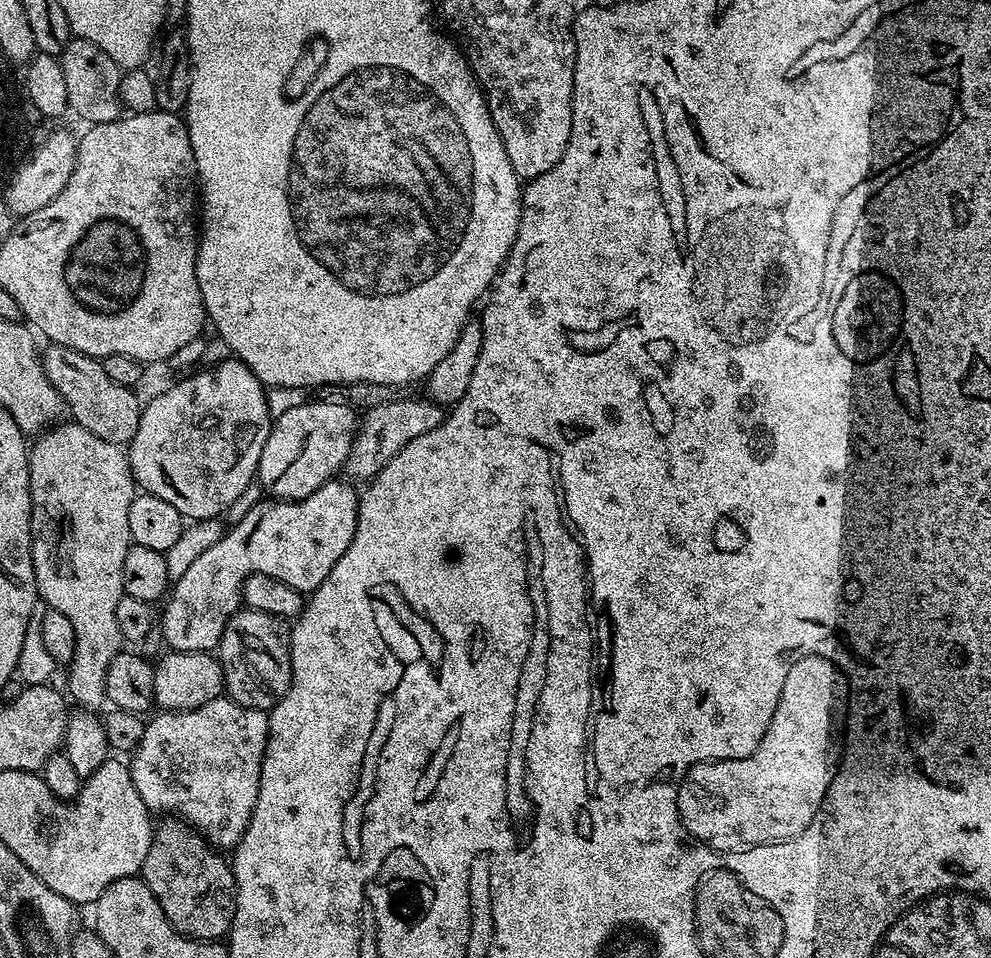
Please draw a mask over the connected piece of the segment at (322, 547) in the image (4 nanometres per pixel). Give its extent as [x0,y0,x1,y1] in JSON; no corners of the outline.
[158,478,358,652]

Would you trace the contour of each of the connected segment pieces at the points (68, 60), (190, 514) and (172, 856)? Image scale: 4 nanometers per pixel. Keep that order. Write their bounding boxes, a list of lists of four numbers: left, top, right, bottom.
[[58,39,122,125],[126,358,274,521],[142,818,236,941]]

